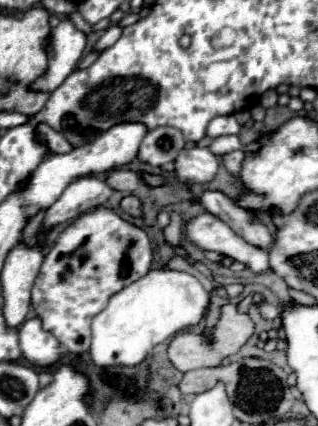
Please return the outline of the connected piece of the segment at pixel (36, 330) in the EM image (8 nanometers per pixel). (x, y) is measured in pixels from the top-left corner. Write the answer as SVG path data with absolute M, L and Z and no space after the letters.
M38 318L26 320L18 330L18 338L22 356L30 364L48 368L60 360L60 342L42 328L42 322Z

